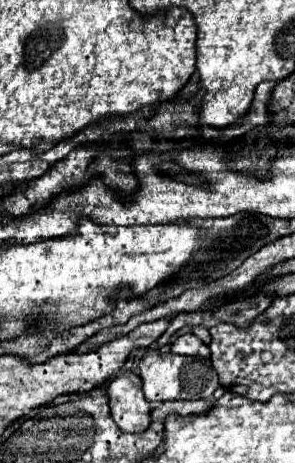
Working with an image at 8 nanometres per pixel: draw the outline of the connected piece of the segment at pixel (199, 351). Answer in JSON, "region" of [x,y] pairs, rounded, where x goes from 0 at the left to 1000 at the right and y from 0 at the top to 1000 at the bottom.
{"region":[[[631,719],[610,724],[590,741],[583,741],[583,762],[597,767],[708,773],[712,754],[695,741],[685,741],[664,724]]]}

